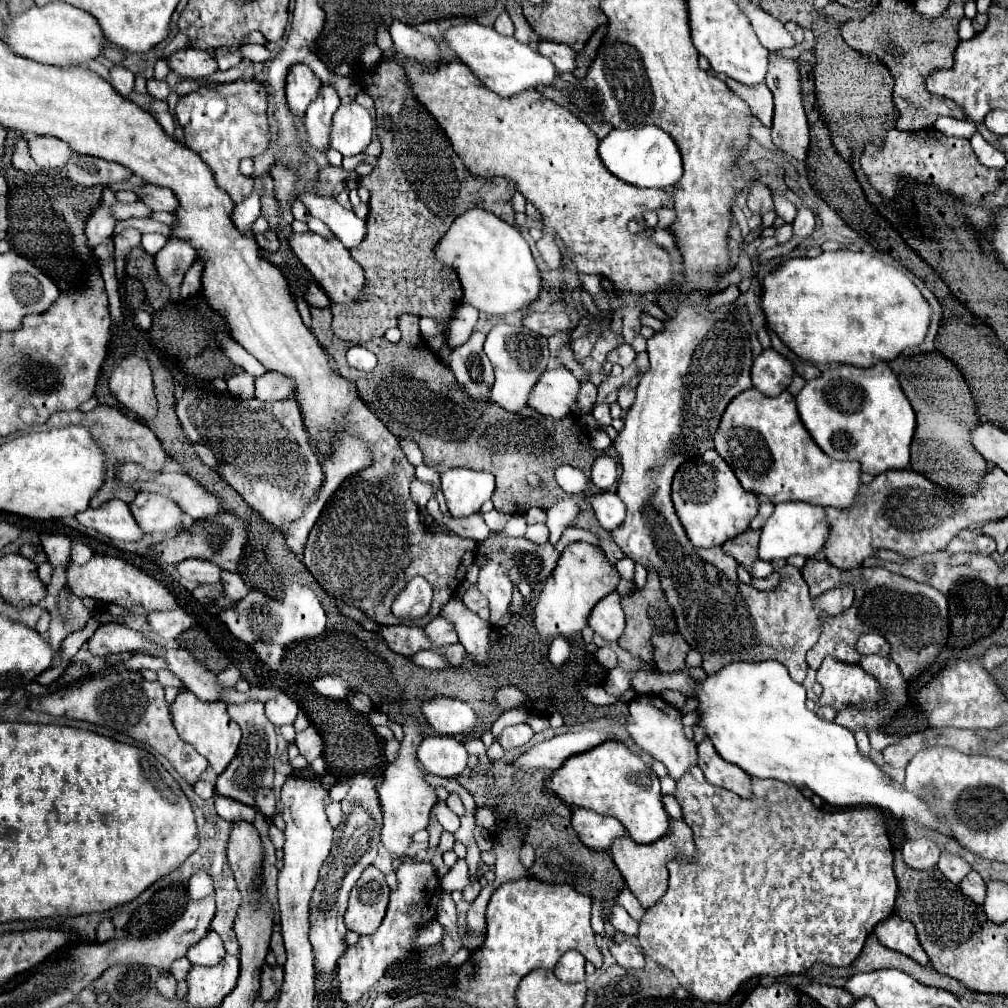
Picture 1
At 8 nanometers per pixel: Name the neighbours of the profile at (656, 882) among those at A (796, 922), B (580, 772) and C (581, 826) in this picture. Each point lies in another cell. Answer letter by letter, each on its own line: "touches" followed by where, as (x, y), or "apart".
A: touches (677, 857)
B: touches (655, 840)
C: touches (614, 841)

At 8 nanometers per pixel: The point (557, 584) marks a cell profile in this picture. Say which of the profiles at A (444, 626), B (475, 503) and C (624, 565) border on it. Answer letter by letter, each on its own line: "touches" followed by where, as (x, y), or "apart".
A: apart
B: apart
C: touches (617, 571)

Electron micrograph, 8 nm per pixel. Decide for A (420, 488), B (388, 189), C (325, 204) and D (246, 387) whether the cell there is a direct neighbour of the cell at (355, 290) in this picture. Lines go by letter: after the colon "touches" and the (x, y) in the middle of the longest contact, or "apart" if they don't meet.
A: apart
B: touches (364, 281)
C: touches (342, 243)
D: apart

